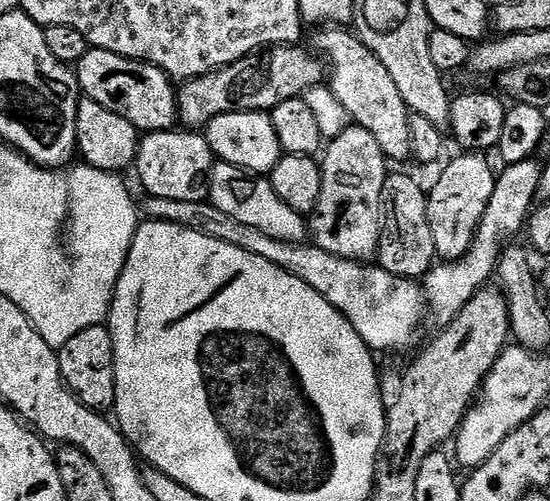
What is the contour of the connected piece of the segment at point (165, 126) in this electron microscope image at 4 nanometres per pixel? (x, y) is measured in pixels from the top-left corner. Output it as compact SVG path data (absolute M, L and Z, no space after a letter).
M86 49L75 64L81 94L103 108L123 116L138 132L172 130L178 125L174 83L164 72L143 62L132 62L106 50Z

